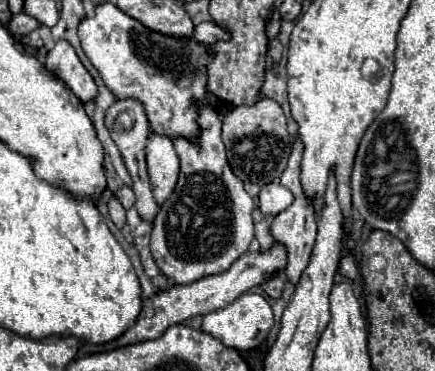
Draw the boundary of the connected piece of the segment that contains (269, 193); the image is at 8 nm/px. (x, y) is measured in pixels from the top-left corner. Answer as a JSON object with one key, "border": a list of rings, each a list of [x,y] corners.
{"border":[[[278,180],[262,186],[258,194],[258,208],[264,216],[276,216],[292,204],[294,196]]]}

